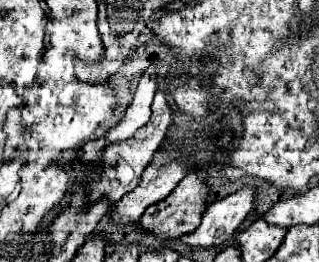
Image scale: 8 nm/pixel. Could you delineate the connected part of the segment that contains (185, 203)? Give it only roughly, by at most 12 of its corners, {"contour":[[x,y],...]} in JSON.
{"contour":[[189,172],[145,210],[143,232],[159,240],[191,234],[207,202],[205,172]]}

